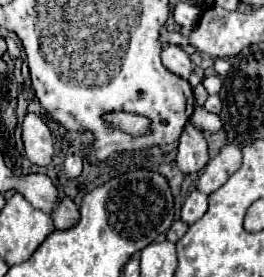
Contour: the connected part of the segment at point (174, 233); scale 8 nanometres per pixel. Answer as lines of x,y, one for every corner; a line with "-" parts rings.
177,220
177,222
173,222
173,226
167,232
167,240
177,242
177,240
181,240
187,234
187,230
189,230
189,224
185,224
183,220

